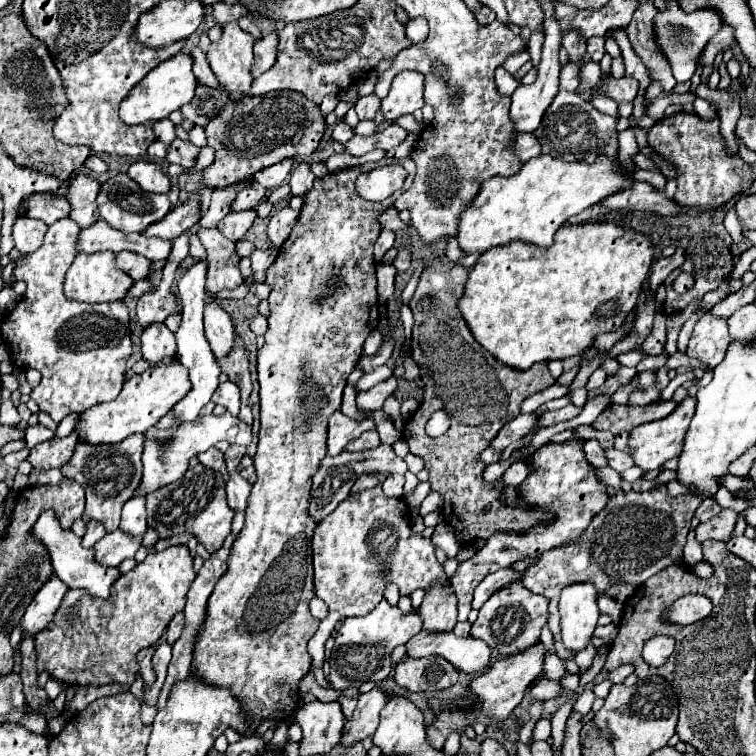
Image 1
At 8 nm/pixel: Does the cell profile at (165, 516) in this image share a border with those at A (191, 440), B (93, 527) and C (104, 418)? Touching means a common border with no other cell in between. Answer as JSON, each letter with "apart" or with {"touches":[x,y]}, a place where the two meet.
{"A":{"touches":[169,483]},"B":"apart","C":"apart"}

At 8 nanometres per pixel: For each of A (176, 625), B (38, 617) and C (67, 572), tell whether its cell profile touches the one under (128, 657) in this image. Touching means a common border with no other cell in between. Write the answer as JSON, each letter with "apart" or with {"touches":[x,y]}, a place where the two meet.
{"A":{"touches":[170,622]},"B":{"touches":[54,614]},"C":{"touches":[95,595]}}

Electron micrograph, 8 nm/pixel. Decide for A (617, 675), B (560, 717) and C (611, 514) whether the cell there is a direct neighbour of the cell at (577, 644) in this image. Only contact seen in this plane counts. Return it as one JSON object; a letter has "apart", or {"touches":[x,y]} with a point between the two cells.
{"A":"apart","B":"apart","C":{"touches":[578,582]}}

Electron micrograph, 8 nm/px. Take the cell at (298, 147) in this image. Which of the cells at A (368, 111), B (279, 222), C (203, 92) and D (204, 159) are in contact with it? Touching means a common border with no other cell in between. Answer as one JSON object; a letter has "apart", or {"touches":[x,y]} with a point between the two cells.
{"A":"apart","B":"apart","C":{"touches":[218,114]},"D":{"touches":[214,156]}}

